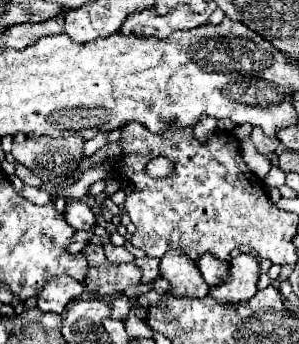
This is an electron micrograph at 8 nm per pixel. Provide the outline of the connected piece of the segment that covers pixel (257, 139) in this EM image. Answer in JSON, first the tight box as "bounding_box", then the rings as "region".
{"bounding_box":[250,128,280,156],"region":[[[254,128],[254,130],[252,130],[250,138],[252,138],[252,142],[254,142],[256,150],[258,150],[260,154],[264,154],[264,156],[270,156],[272,152],[276,152],[276,150],[280,148],[278,138],[268,138],[268,136],[266,136],[266,134],[262,134],[262,130],[258,130],[258,128]]]}

